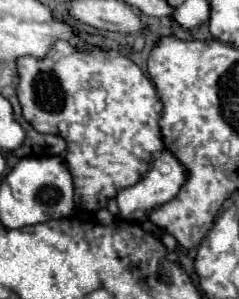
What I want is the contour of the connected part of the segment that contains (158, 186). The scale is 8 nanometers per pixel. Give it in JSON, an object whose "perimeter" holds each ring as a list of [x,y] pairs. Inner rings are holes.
{"perimeter":[[[166,149],[154,159],[146,177],[118,193],[118,209],[120,215],[128,221],[140,221],[146,217],[154,207],[168,203],[180,191],[182,183],[186,181],[186,171],[180,161]]]}

